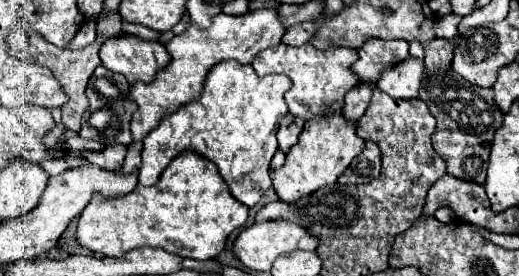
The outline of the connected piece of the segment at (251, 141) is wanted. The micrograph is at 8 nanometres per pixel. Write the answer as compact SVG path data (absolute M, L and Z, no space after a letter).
M220 61L208 71L200 97L164 115L160 125L144 139L142 167L138 171L140 185L154 185L178 153L192 149L216 163L230 193L240 203L248 207L256 205L262 193L272 187L270 161L278 151L276 131L282 117L288 113L284 93L290 87L292 81L284 75L258 77L252 65Z

